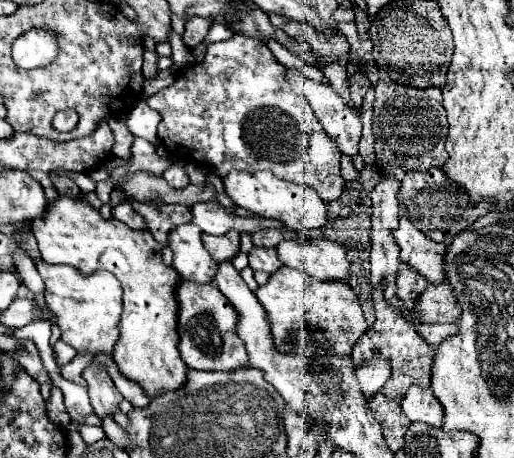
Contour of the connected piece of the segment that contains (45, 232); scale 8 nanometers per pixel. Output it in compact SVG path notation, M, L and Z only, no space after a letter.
M59 194L59 200L47 208L43 218L37 218L31 222L31 230L39 242L41 258L49 264L67 264L77 268L83 274L93 274L97 270L111 272L123 288L123 316L121 316L121 338L113 350L113 360L119 368L119 372L137 382L145 394L153 396L157 392L169 392L177 390L187 382L187 364L181 360L177 342L177 298L175 290L181 282L181 276L175 268L165 266L161 260L161 244L153 240L149 232L133 232L131 228L125 228L119 220L103 220L99 210L91 208L83 198L67 198Z

